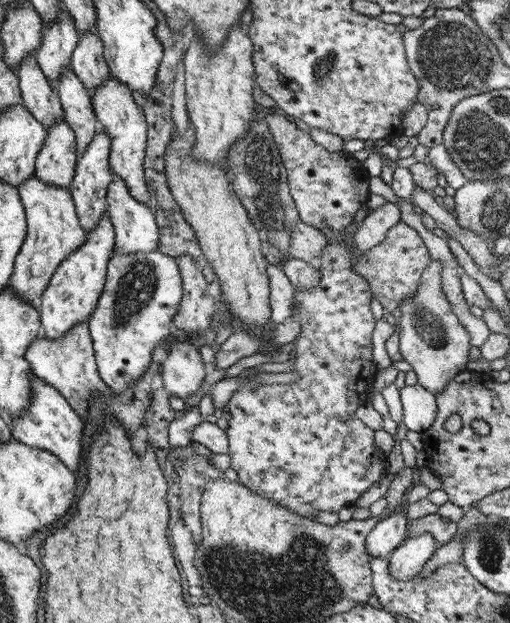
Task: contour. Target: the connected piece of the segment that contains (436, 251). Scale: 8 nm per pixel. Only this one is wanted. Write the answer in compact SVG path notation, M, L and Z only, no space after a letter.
M372 177L370 181L368 181L368 189L370 189L370 193L374 193L374 195L382 195L388 203L396 203L398 205L398 213L400 213L400 221L404 223L404 225L408 225L408 227L412 227L416 233L418 233L418 237L422 239L422 243L424 243L424 247L426 247L426 251L430 253L430 257L432 257L432 261L440 261L444 267L440 267L442 269L442 291L444 291L444 295L446 295L446 299L450 301L450 305L454 307L454 313L458 315L458 319L460 319L460 323L466 327L466 331L470 333L470 345L472 347L482 347L484 345L484 341L490 337L490 331L486 329L486 325L484 325L484 321L482 319L478 319L478 317L474 317L472 313L470 313L470 305L464 301L464 297L462 297L462 291L460 291L460 277L458 277L458 273L460 273L460 267L456 265L456 259L452 257L452 253L450 253L450 249L446 247L446 239L442 239L442 237L436 237L436 235L432 235L432 231L428 231L424 225L422 225L422 215L416 215L414 213L414 205L412 205L412 201L410 199L398 199L396 197L396 193L392 193L392 187L390 185L386 185L380 177Z

